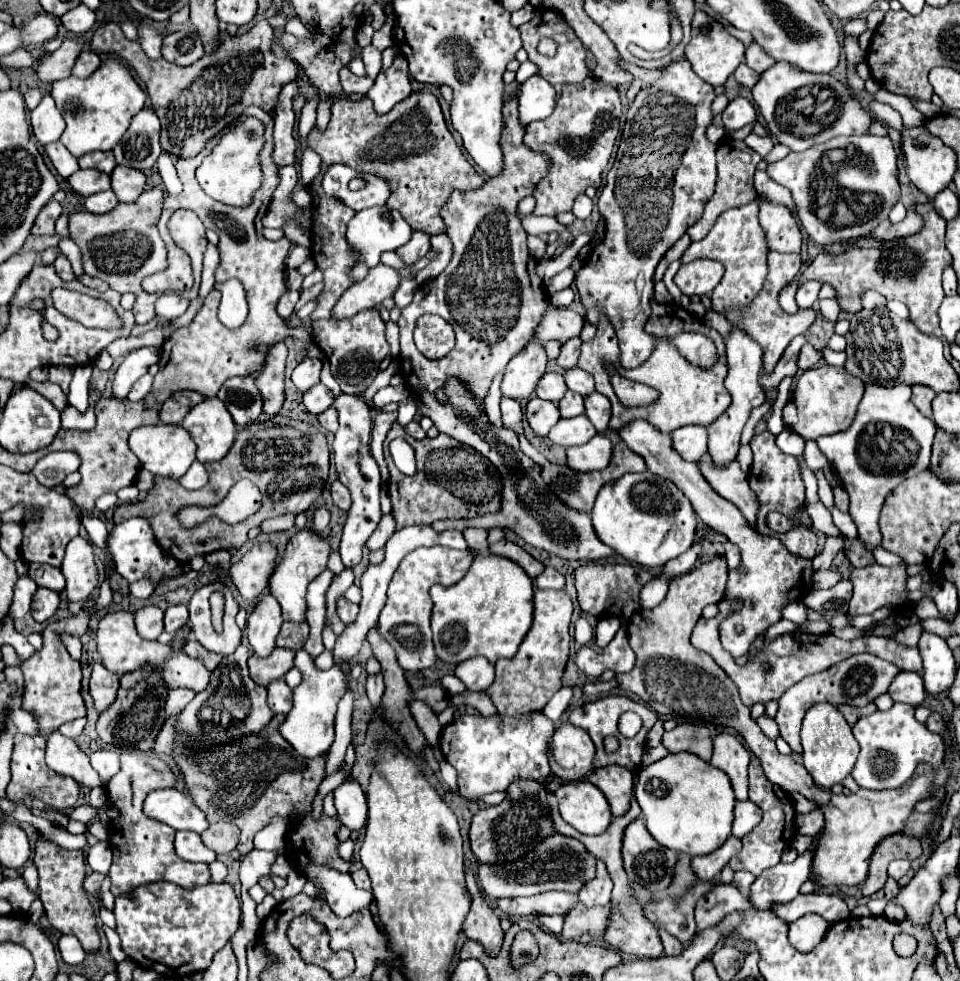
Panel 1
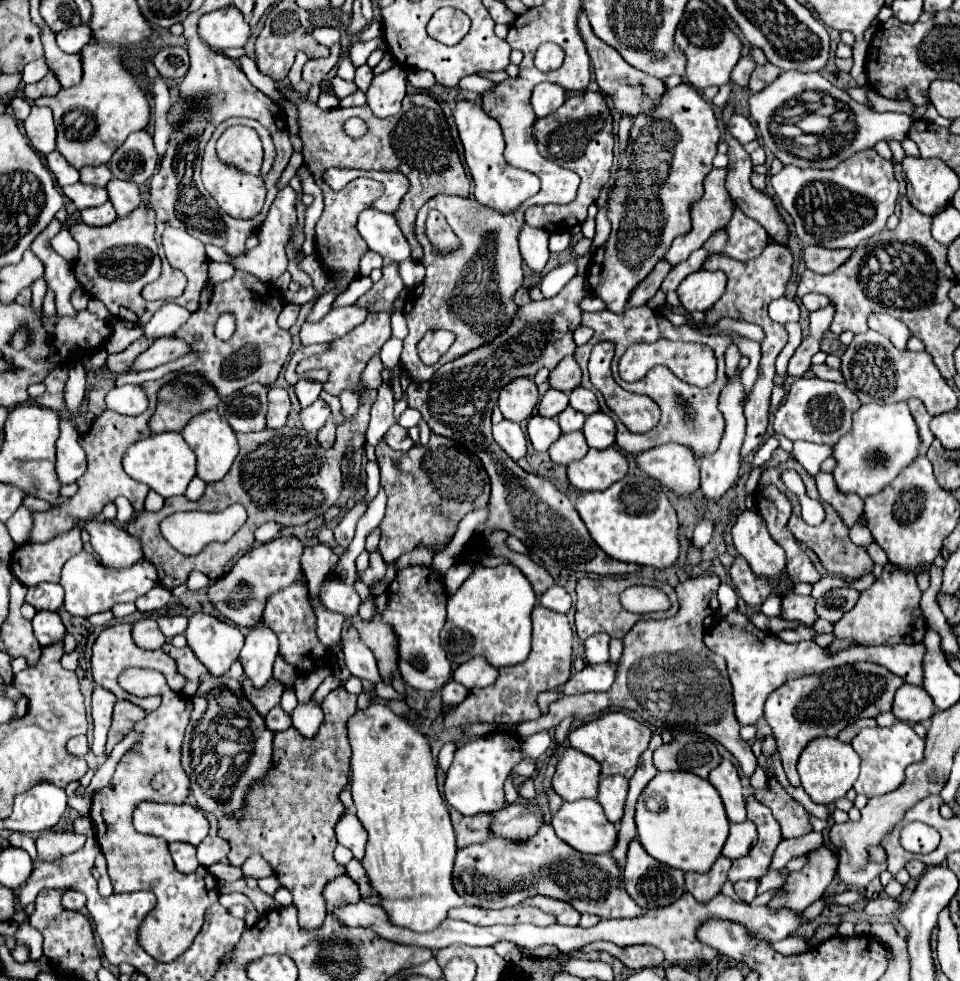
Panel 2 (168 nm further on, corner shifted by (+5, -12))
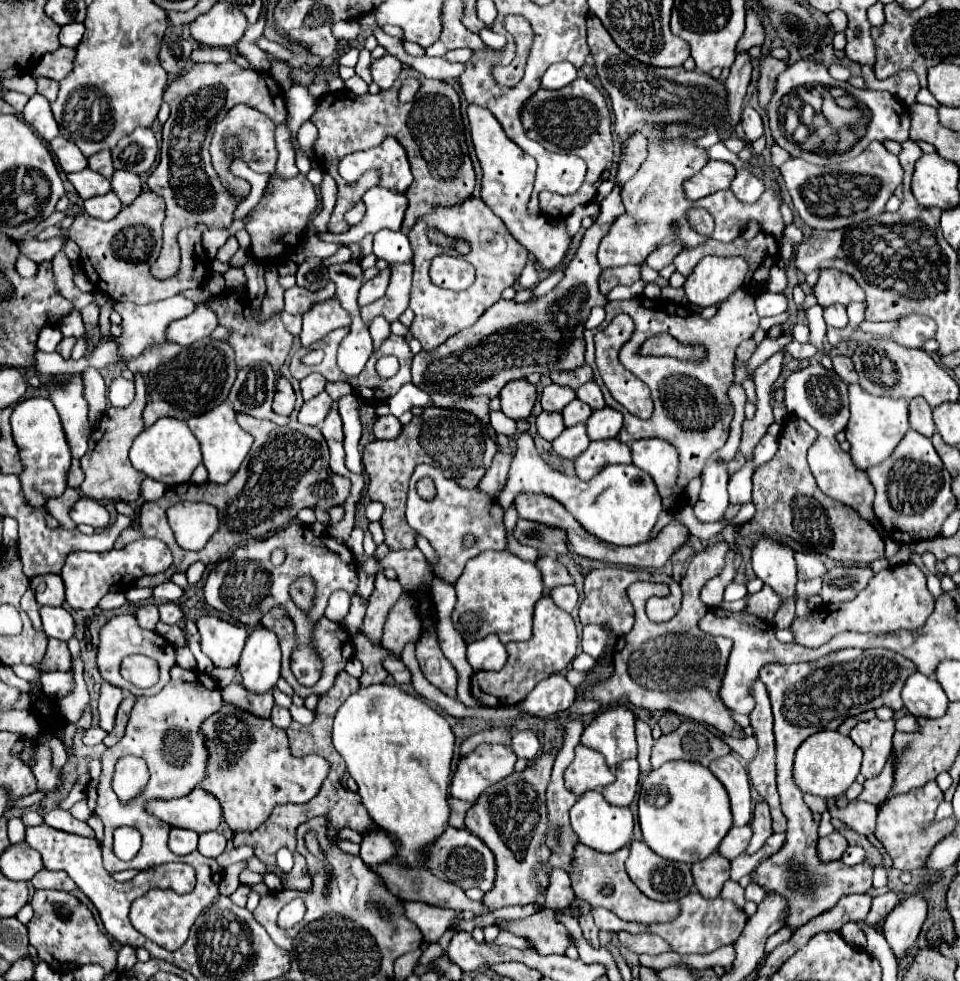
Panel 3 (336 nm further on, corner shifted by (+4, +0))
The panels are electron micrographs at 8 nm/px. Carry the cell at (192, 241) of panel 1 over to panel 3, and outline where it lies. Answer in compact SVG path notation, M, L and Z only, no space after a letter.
M142 192L130 206L124 206L120 214L108 222L80 214L68 228L70 238L80 246L80 264L84 268L84 274L100 292L110 296L114 302L150 304L176 296L190 288L202 288L204 276L208 276L210 270L210 262L202 250L202 233L198 228L182 228L178 232L181 263L174 278L152 278L150 264L158 258L162 246L162 218L164 200L154 192Z

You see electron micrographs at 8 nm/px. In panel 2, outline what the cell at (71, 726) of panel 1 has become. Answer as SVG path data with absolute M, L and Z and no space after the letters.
M77 736L77 738L71 738L69 744L67 744L67 750L73 754L73 756L85 756L89 752L89 744L87 744L87 738L85 736Z

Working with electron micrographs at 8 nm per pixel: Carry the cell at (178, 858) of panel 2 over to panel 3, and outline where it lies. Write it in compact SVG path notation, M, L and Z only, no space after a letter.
M172 828L170 830L170 840L168 840L168 846L174 854L190 854L196 850L196 844L198 844L198 834L190 832L190 830L182 830L182 828Z

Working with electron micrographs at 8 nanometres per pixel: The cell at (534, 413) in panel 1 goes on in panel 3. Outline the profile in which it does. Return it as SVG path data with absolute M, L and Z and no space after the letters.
M542 410L536 418L536 428L538 428L538 434L552 442L566 426L564 426L564 420L562 420L562 414L560 412L546 412Z

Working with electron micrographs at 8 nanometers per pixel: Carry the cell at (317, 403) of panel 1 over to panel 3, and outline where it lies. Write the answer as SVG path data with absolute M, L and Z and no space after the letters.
M320 392L318 396L314 396L312 400L306 400L298 412L298 422L300 424L312 424L318 426L326 414L332 408L332 398L326 392Z

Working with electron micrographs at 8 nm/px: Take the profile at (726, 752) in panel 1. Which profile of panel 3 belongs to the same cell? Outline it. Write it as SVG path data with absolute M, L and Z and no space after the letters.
M728 754L724 758L710 762L708 768L724 784L724 788L730 796L734 824L736 826L748 824L752 820L752 800L750 800L748 774L746 774L742 762L734 754Z

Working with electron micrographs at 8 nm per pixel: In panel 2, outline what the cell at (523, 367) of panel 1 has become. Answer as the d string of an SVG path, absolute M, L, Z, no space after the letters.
M525 378L525 380L509 382L501 390L497 406L505 420L523 422L535 414L537 402L539 402L539 394L535 382L531 378Z

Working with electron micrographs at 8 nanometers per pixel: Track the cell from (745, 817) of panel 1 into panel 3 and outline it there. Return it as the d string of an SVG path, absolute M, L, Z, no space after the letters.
M746 824L746 826L732 826L730 832L728 832L728 836L718 846L718 852L724 858L734 860L736 856L740 856L746 850L750 838L752 838L752 826L750 824Z

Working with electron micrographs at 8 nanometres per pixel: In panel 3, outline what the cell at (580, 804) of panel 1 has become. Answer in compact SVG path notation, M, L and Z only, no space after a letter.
M590 790L590 792L584 792L576 800L574 808L570 808L570 824L582 844L586 844L598 852L616 852L618 848L622 848L624 844L630 842L634 818L628 808L612 806L604 800L604 796L600 792Z

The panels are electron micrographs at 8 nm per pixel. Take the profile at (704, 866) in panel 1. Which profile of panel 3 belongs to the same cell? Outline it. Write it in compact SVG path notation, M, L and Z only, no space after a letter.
M714 852L706 860L692 864L692 876L698 892L706 898L716 898L722 892L724 882L730 878L730 860Z

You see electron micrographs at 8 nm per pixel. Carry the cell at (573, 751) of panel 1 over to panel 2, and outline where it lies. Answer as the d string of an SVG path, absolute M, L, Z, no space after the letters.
M567 748L553 776L553 788L565 802L575 802L581 798L595 798L599 788L601 764L597 760L577 752L575 748Z

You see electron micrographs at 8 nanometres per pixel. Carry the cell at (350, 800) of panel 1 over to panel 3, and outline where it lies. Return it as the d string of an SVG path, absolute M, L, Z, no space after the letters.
M382 830L378 832L362 832L360 842L360 858L368 866L376 866L380 862L390 862L394 858L394 842Z

